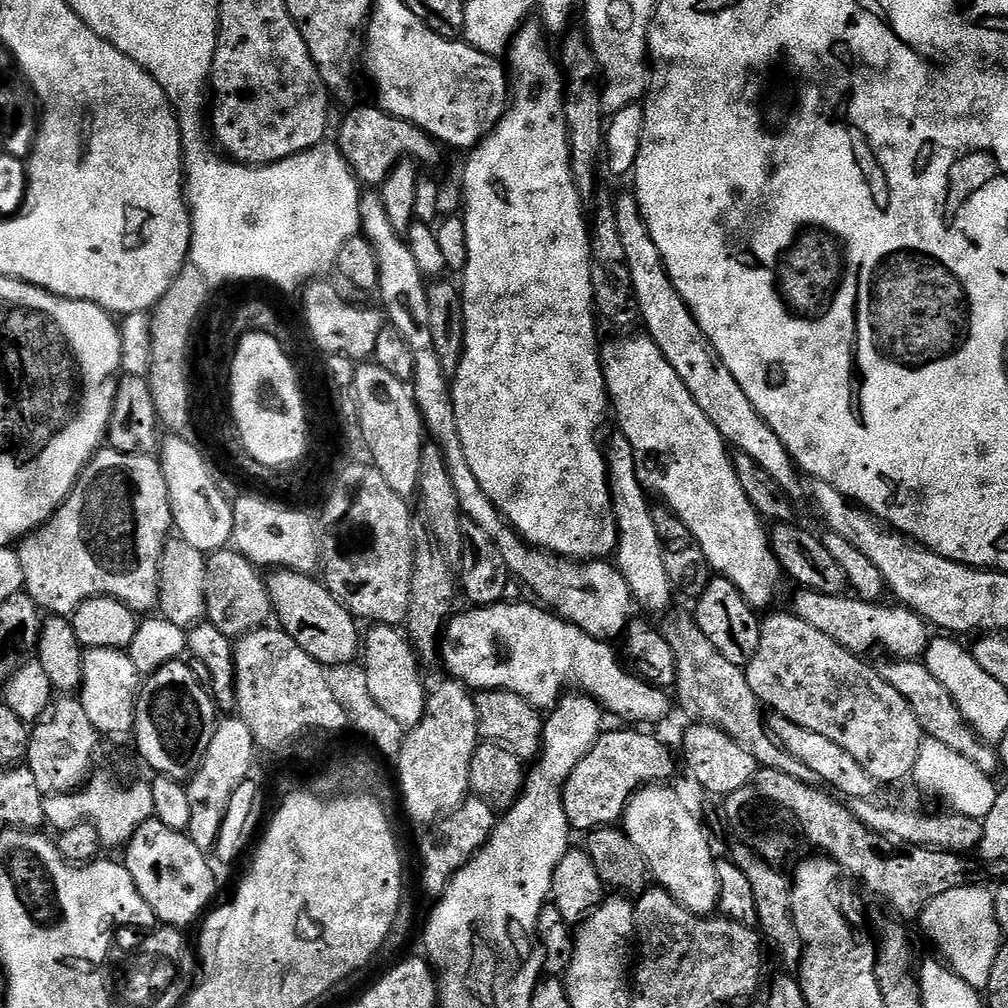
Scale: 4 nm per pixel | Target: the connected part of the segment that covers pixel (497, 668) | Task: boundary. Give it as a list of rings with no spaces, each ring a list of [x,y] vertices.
[[[501,602],[472,606],[467,609],[469,612],[457,611],[444,626],[438,653],[439,659],[444,659],[447,675],[451,679],[459,680],[469,690],[513,692],[537,710],[551,710],[569,690],[579,690],[583,695],[592,697],[605,713],[613,712],[618,719],[625,720],[628,723],[625,725],[628,726],[648,726],[644,724],[656,724],[667,718],[668,711],[672,708],[668,701],[669,693],[665,689],[647,684],[643,678],[629,671],[622,660],[620,665],[620,660],[612,649],[615,647],[609,641],[596,640],[578,626],[561,620],[551,611],[535,603],[528,603]]]

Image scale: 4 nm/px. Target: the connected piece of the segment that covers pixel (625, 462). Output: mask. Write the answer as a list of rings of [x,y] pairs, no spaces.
[[[616,434],[612,441],[607,441],[606,459],[608,461],[608,485],[612,491],[612,509],[616,519],[616,550],[614,553],[614,563],[617,570],[626,578],[626,586],[630,586],[632,599],[637,605],[640,604],[648,612],[664,612],[672,604],[674,589],[670,578],[666,574],[666,562],[662,562],[662,542],[658,538],[658,526],[654,526],[652,517],[653,505],[648,505],[650,501],[649,493],[645,492],[642,482],[638,482],[636,473],[636,459],[632,457],[632,447],[626,437]]]

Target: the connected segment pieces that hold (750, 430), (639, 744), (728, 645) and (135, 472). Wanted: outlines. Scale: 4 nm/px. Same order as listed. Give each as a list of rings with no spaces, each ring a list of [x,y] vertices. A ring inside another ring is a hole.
[[[635,195],[615,197],[618,234],[622,237],[622,250],[626,250],[626,266],[630,266],[630,279],[634,282],[636,304],[640,308],[640,320],[645,324],[646,334],[666,354],[666,362],[674,366],[674,371],[682,382],[686,382],[686,390],[698,402],[698,410],[714,422],[724,443],[742,454],[750,454],[754,462],[760,464],[778,486],[787,490],[789,496],[796,498],[802,492],[801,473],[792,461],[792,455],[786,446],[770,430],[770,426],[754,410],[750,398],[746,398],[746,390],[738,386],[738,378],[726,370],[726,362],[714,350],[714,346],[702,334],[698,322],[686,306],[682,294],[674,286],[668,276],[666,266],[662,262],[662,254],[658,254],[658,246],[654,246],[654,238],[650,238],[650,230],[642,218],[642,210],[638,206]]]
[[[608,730],[601,731],[600,737],[594,742],[594,746],[586,754],[586,758],[582,758],[582,762],[578,762],[578,766],[574,766],[574,770],[570,774],[570,778],[564,783],[562,789],[562,816],[564,816],[568,821],[566,821],[567,827],[571,829],[573,833],[582,832],[582,834],[589,834],[595,831],[597,828],[611,828],[613,826],[619,825],[624,819],[624,811],[626,806],[630,802],[630,798],[638,791],[640,788],[644,787],[646,784],[654,784],[657,782],[668,782],[671,781],[671,776],[676,772],[676,760],[672,757],[672,752],[659,740],[656,736],[647,736],[647,731],[644,730],[624,730],[628,732],[608,732]]]
[[[724,576],[709,579],[706,590],[702,590],[702,594],[694,601],[694,608],[696,624],[702,630],[702,634],[710,638],[710,642],[718,649],[718,654],[722,654],[722,658],[729,662],[734,662],[734,666],[747,669],[754,654],[758,654],[762,620],[757,609],[748,604],[746,598],[742,598],[738,586],[734,586],[734,582],[730,582]]]
[[[110,446],[101,447],[100,451],[93,456],[92,461],[80,472],[80,477],[76,479],[76,485],[72,487],[70,494],[64,499],[57,512],[45,524],[41,524],[36,531],[29,532],[19,541],[18,551],[24,575],[23,591],[36,603],[37,608],[54,616],[71,617],[72,613],[78,610],[78,606],[97,598],[121,600],[127,608],[132,609],[137,614],[151,613],[148,611],[151,608],[153,611],[160,602],[160,559],[164,553],[164,545],[168,543],[173,528],[170,494],[166,486],[166,478],[160,469],[159,459],[155,455],[122,454]]]

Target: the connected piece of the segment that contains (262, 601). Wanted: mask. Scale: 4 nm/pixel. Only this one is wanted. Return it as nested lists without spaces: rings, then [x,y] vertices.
[[[235,547],[220,548],[207,557],[206,566],[206,620],[218,626],[222,634],[239,638],[247,632],[265,627],[273,619],[274,609],[268,597],[265,577]]]

